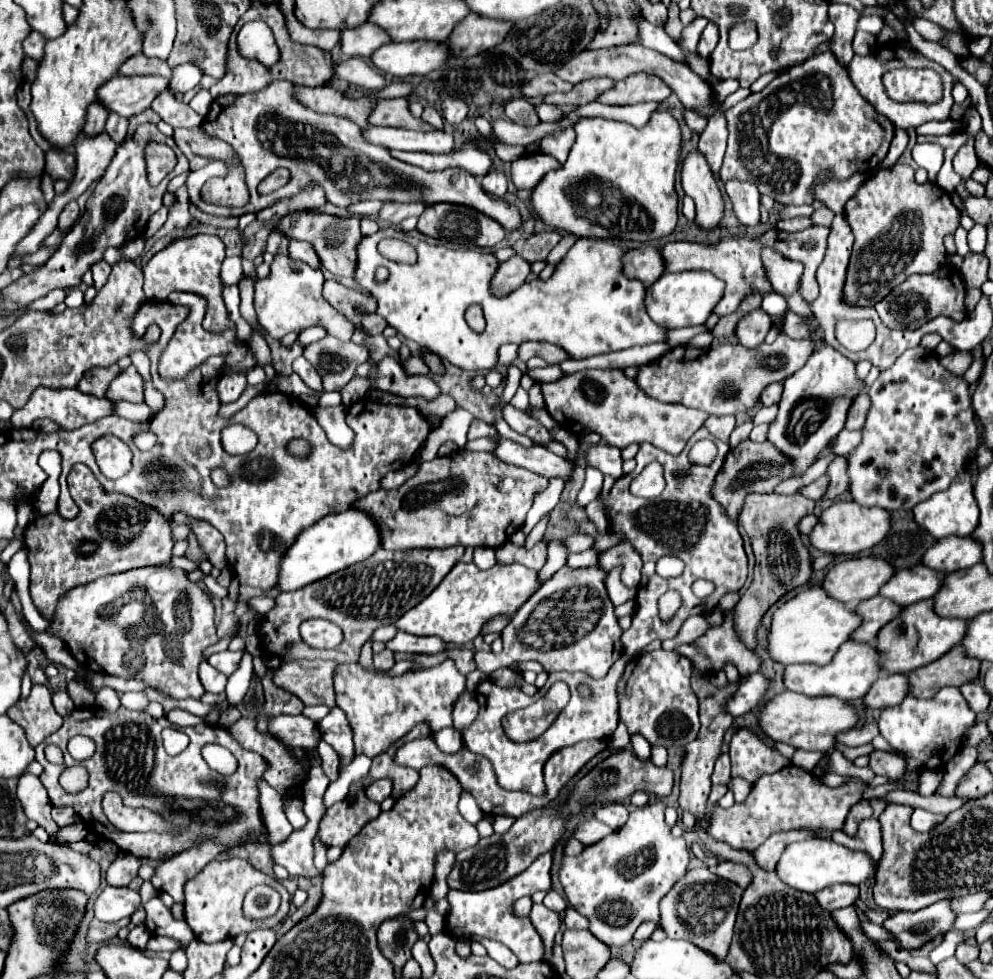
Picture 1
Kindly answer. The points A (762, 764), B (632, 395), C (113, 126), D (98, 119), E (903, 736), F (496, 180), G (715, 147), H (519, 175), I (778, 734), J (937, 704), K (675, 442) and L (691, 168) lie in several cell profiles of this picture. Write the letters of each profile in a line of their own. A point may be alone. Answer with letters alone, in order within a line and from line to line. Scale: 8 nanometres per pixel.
A
B K
C
D
E J
F
G
H
I
L

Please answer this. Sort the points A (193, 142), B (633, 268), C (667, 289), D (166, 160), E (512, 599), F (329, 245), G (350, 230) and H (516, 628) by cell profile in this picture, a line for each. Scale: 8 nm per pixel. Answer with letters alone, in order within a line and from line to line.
A
B
C
D
E
F G
H

